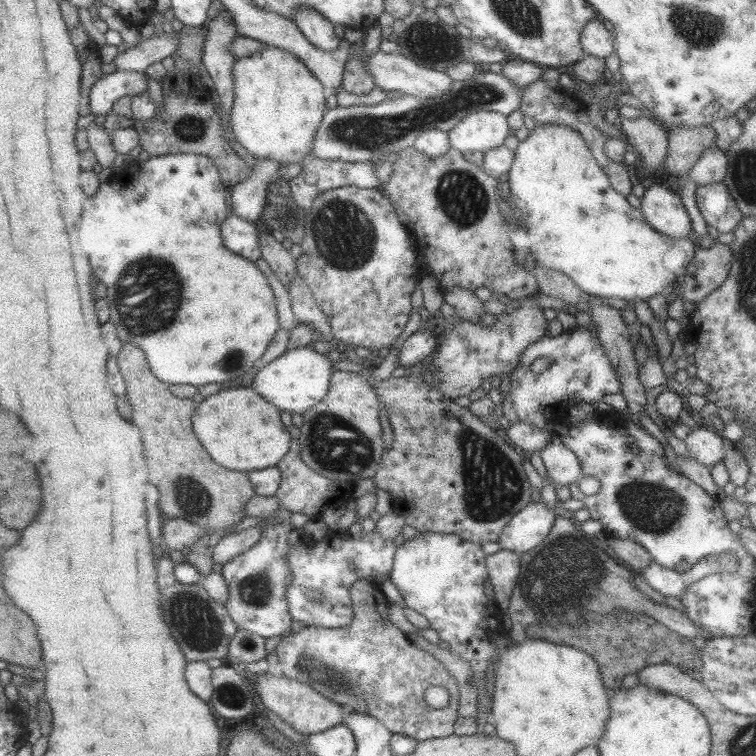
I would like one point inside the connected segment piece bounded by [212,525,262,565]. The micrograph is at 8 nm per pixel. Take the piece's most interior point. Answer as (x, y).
(231, 545)

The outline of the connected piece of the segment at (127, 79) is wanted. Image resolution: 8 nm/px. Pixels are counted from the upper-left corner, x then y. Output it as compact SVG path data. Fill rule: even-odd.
M120 70L104 74L93 84L90 91L91 113L98 116L108 114L112 112L114 103L121 96L134 96L144 91L147 92L145 72Z

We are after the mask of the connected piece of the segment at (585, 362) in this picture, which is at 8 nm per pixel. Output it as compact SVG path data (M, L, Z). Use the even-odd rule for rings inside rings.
M582 326L565 329L558 336L543 336L529 344L511 375L512 388L502 403L504 419L510 424L528 423L546 432L554 418L553 405L574 406L581 402L592 405L602 401L608 394L621 393L620 380L599 342L596 330L589 331ZM542 357L550 360L550 367L545 372L534 374L532 363Z

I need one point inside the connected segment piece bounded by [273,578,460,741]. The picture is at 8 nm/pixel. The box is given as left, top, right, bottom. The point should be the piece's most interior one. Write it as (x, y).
(371, 666)

